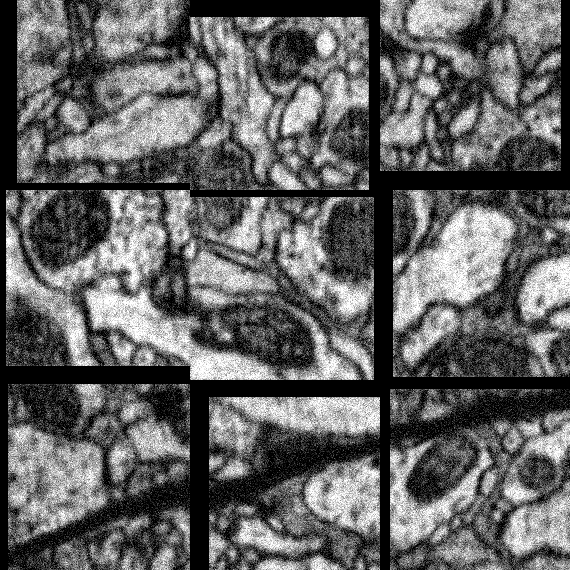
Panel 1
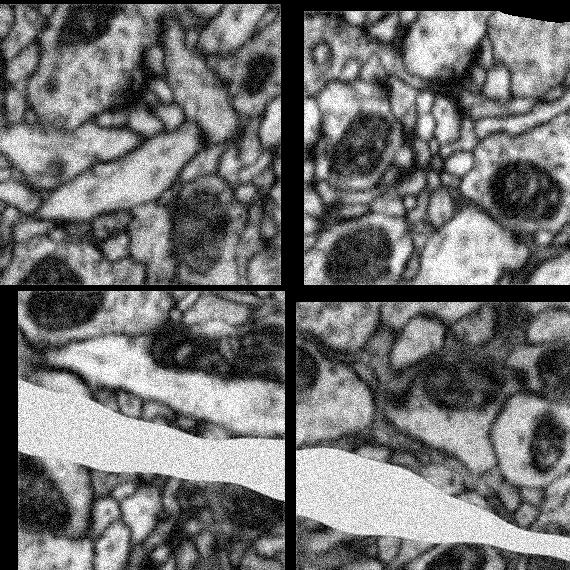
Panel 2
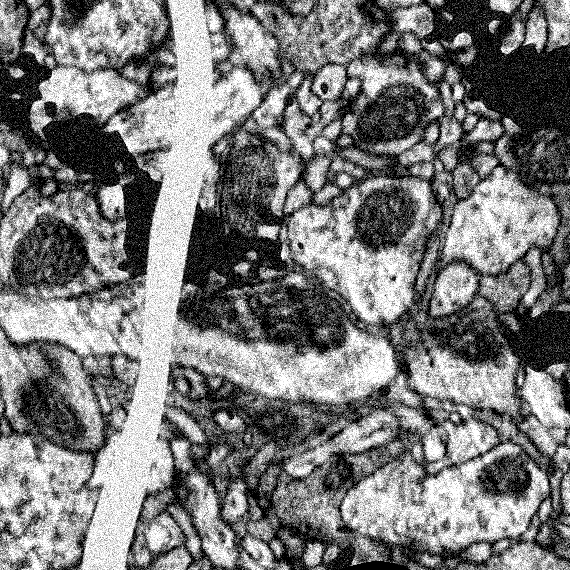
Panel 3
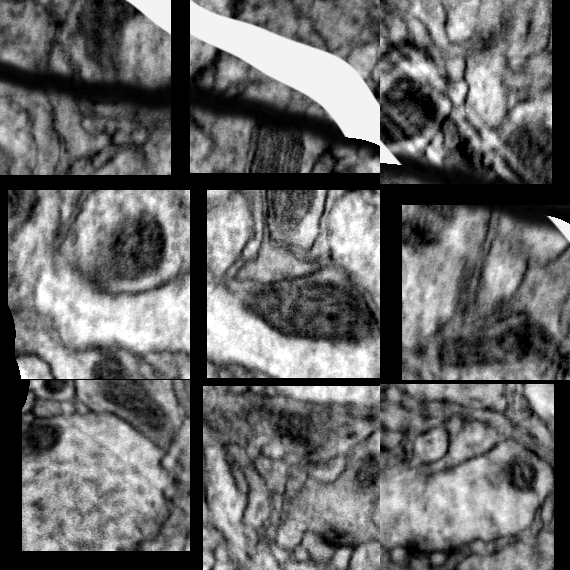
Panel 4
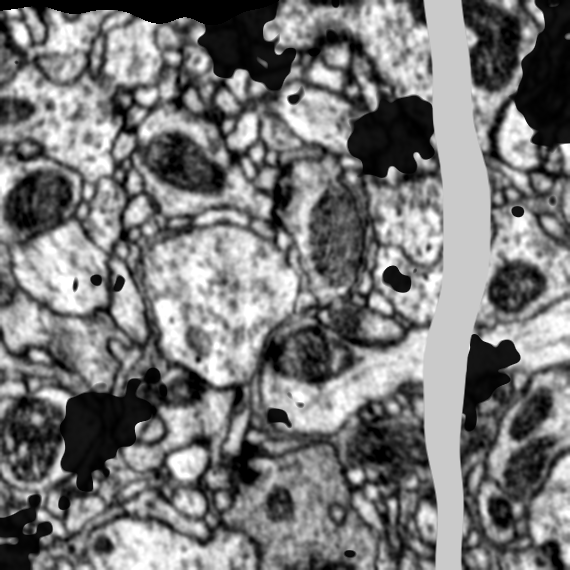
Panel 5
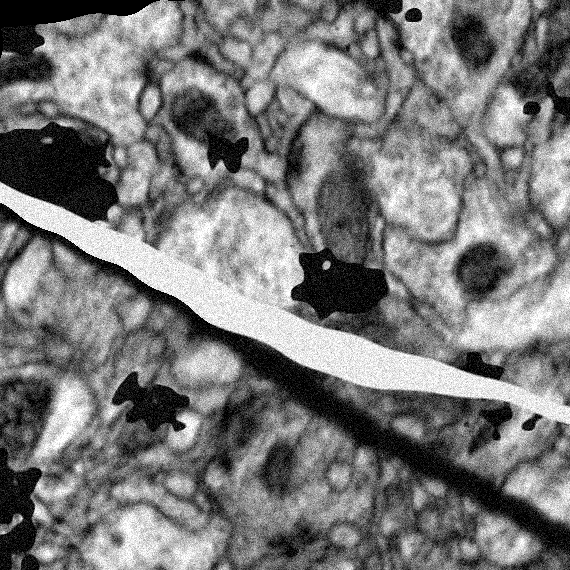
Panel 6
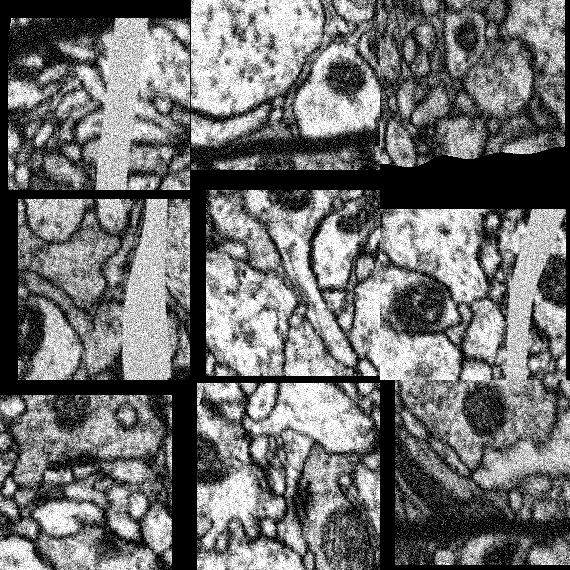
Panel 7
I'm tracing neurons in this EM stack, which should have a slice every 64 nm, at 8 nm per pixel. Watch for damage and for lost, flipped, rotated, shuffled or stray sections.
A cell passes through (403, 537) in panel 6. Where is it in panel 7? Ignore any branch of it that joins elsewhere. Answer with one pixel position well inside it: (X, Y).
(408, 94)

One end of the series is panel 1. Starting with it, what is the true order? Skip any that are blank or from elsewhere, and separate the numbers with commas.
1, 2, 3, 4, 5, 6, 7

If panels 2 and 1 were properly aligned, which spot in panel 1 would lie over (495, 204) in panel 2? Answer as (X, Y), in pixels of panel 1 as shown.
(512, 194)

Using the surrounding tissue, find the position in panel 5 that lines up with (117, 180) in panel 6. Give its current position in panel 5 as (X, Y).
(88, 220)

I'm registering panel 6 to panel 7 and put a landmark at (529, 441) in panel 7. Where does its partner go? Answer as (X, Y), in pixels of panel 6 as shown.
(520, 302)

